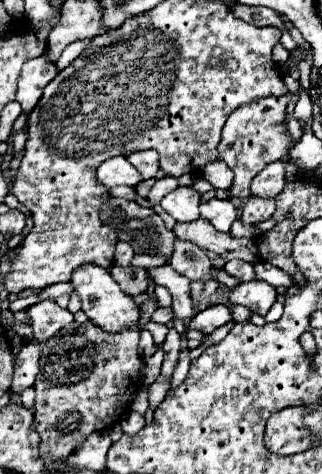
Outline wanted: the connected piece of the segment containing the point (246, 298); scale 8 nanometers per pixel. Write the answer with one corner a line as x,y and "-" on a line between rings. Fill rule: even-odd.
259,280
243,282
231,292
231,304
241,304
261,316
265,316
271,310
271,306
275,304
275,298
277,298
277,290

